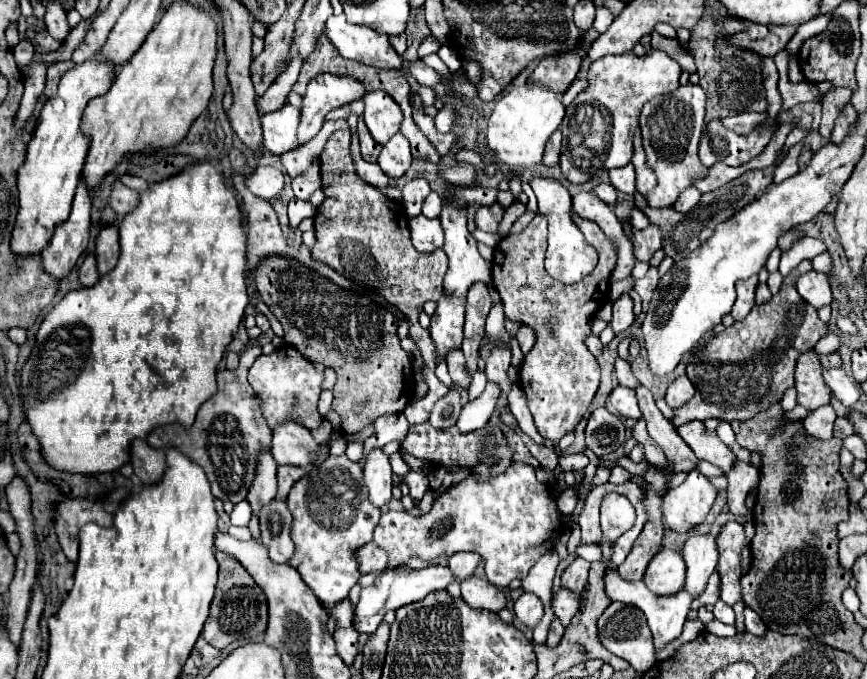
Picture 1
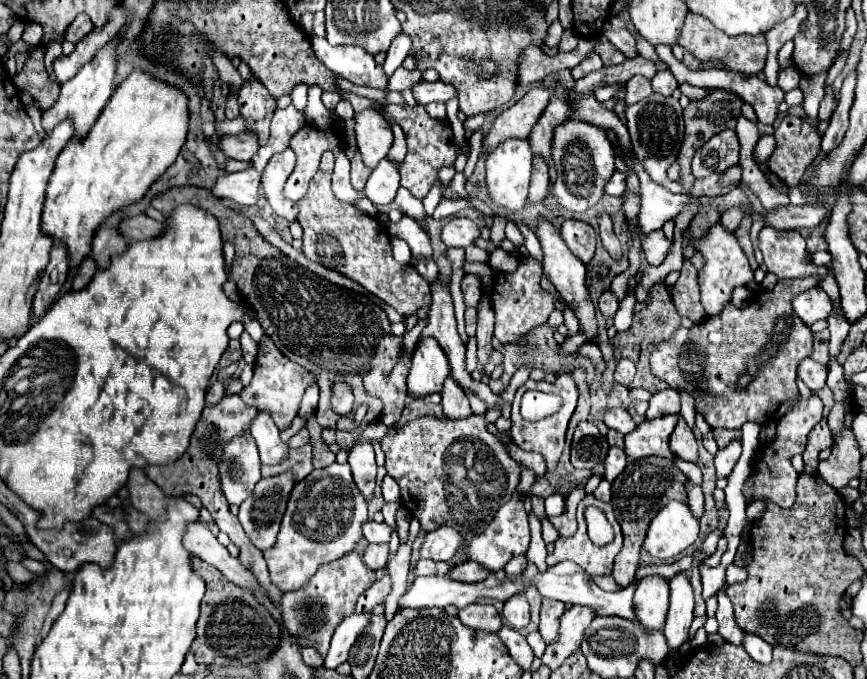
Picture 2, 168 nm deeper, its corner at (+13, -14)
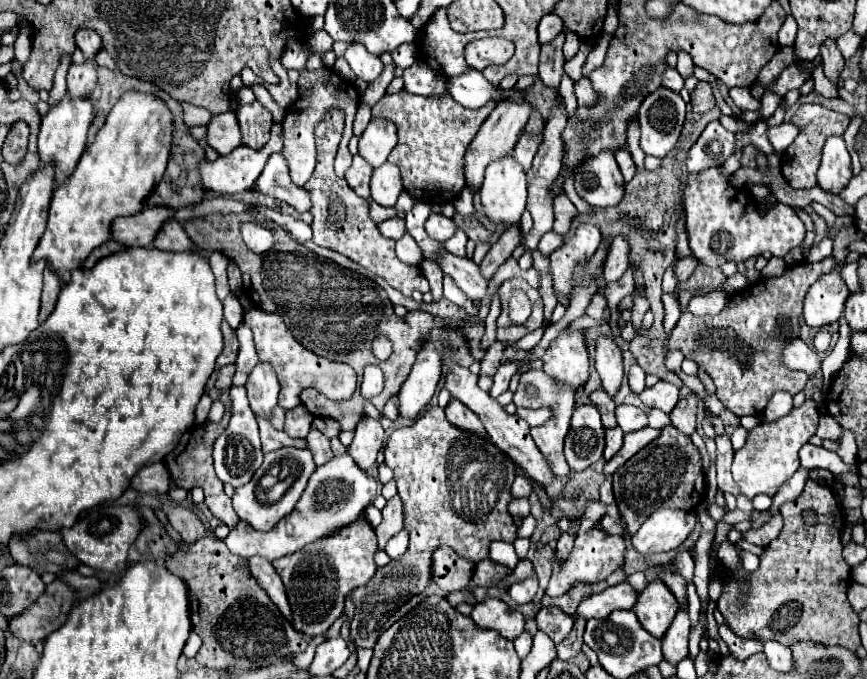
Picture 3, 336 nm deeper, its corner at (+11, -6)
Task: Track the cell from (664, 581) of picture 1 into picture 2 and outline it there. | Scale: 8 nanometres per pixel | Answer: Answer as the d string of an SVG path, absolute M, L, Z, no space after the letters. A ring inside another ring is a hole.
M646 576L638 580L634 594L634 612L644 628L660 630L668 612L668 582L662 576Z

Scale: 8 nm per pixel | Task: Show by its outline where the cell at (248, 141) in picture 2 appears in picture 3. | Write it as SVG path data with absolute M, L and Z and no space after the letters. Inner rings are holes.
M224 112L218 116L212 116L206 124L206 142L212 146L220 156L230 154L234 148L240 146L240 132L234 112Z

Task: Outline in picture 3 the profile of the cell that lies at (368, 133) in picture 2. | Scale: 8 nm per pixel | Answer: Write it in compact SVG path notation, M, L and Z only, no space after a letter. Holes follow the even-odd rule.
M370 120L368 128L360 136L358 142L358 154L372 166L378 168L386 162L388 154L396 146L396 128L390 124L390 120Z

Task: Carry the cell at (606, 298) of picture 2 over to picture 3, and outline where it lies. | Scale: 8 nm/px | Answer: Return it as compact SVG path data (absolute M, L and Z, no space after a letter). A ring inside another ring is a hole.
M618 234L618 236L612 240L610 254L608 254L606 264L604 264L604 280L606 280L606 282L616 282L616 280L622 278L622 274L624 274L624 272L628 270L628 266L630 266L628 254L630 254L628 238L626 238L624 234Z

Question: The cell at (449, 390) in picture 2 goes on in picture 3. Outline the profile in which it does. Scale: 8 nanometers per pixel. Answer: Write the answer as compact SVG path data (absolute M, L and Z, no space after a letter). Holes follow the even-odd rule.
M452 400L448 406L446 406L446 418L452 426L460 428L460 430L468 430L472 434L478 434L478 436L484 436L486 438L486 430L480 422L480 418L470 410L466 408L462 402L458 400Z

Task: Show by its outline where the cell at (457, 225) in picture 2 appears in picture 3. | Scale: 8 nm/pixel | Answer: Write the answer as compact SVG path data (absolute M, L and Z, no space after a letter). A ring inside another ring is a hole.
M430 214L430 218L424 224L426 232L430 238L438 240L438 242L446 242L454 232L456 232L456 224L452 218L446 218L442 214Z

